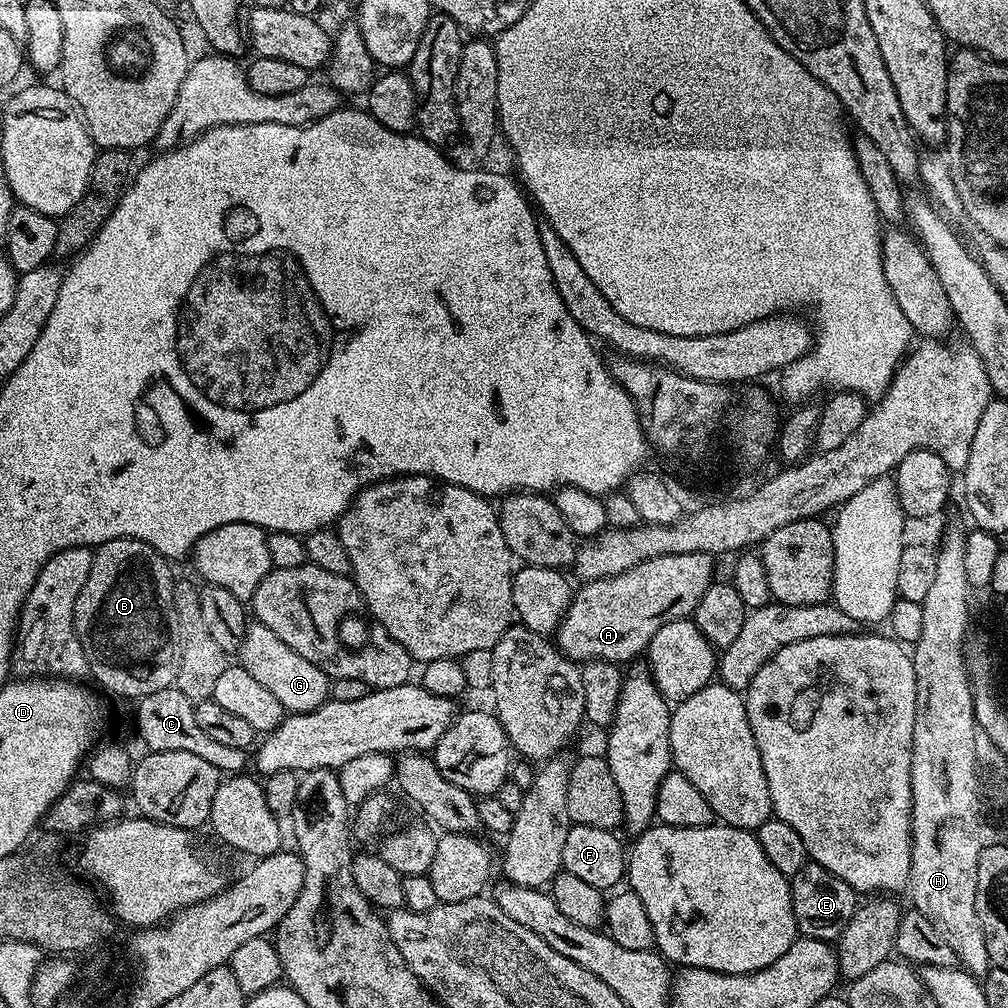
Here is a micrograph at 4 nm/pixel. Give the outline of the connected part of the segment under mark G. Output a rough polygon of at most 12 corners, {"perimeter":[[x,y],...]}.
{"perimeter":[[249,623],[240,667],[282,702],[312,712],[330,677],[274,630]]}

